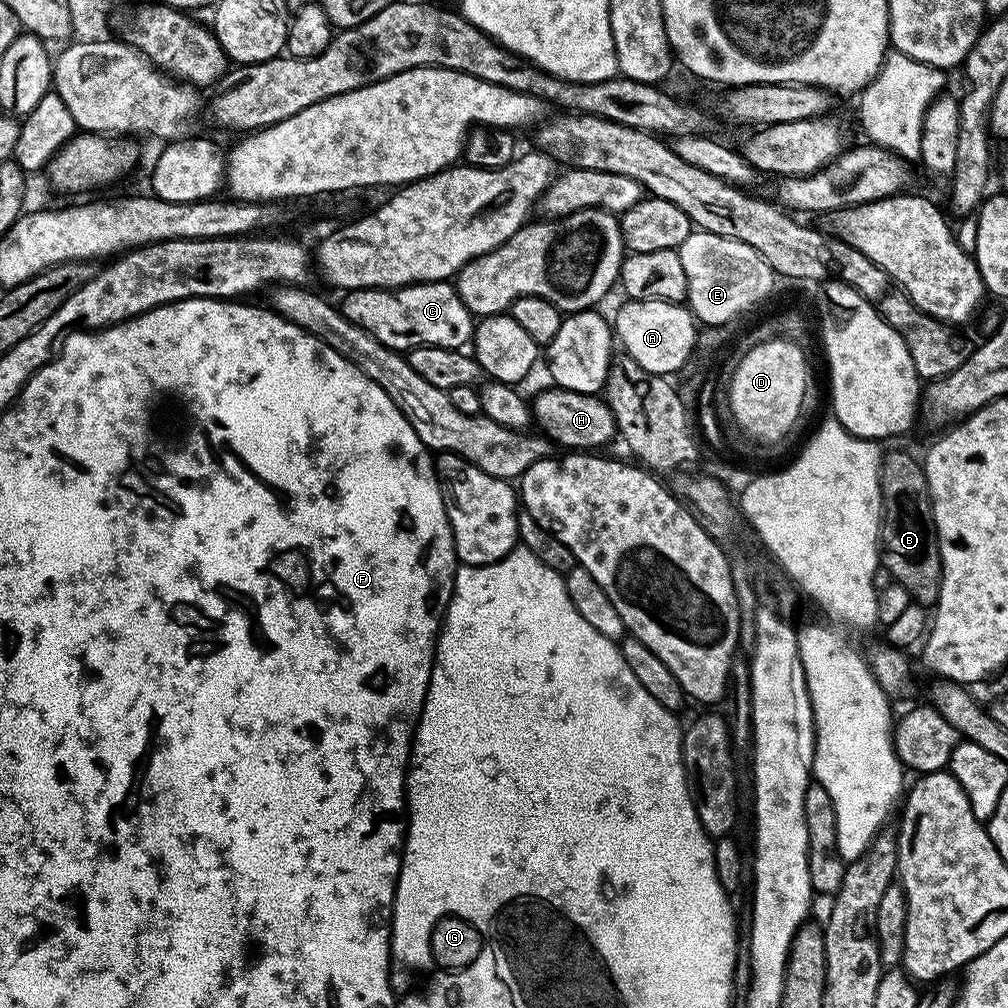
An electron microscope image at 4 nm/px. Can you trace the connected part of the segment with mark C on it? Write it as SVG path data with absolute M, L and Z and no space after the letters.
M435 280L425 284L406 284L402 288L354 288L347 293L342 303L342 311L354 326L362 326L378 338L386 346L396 349L397 352L407 353L410 348L417 348L423 344L437 344L443 348L463 349L471 341L474 331L474 317L456 293L455 283L446 280Z

